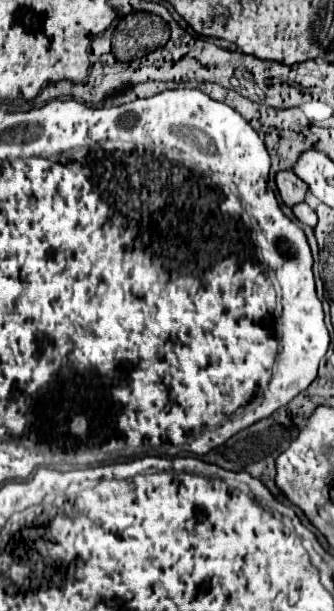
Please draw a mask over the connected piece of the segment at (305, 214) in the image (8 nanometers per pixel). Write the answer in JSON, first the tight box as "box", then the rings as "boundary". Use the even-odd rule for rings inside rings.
{"box":[292,202,316,226],"boundary":[[[300,202],[300,204],[292,206],[292,212],[294,212],[294,216],[296,216],[302,224],[306,224],[306,226],[314,226],[314,224],[316,224],[316,212],[314,212],[308,204]]]}

